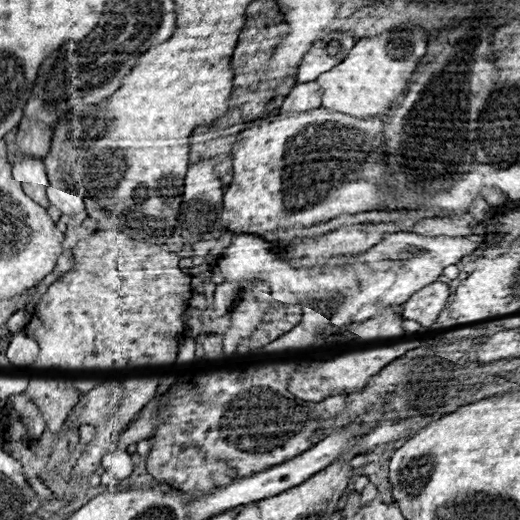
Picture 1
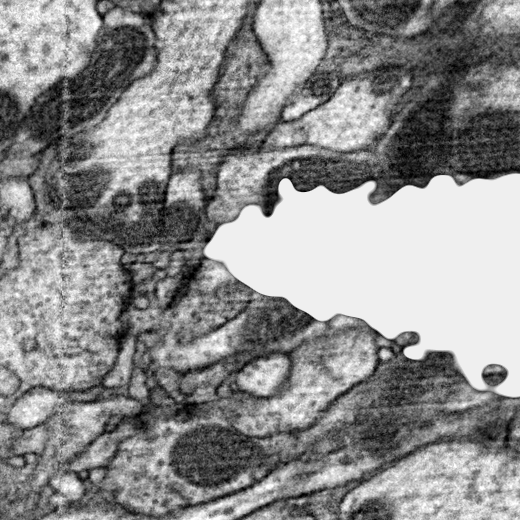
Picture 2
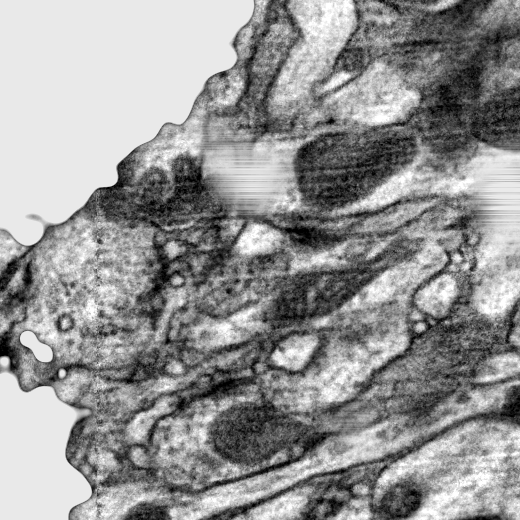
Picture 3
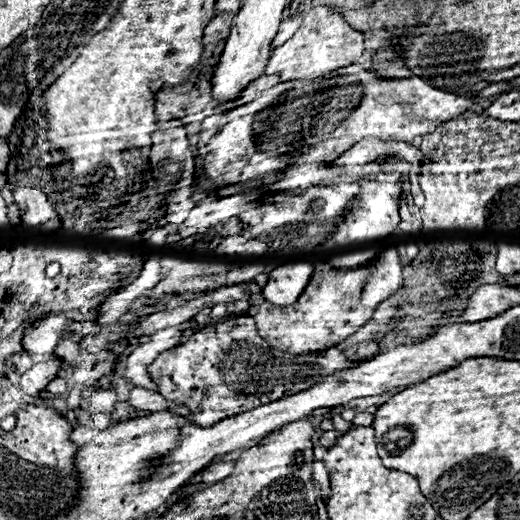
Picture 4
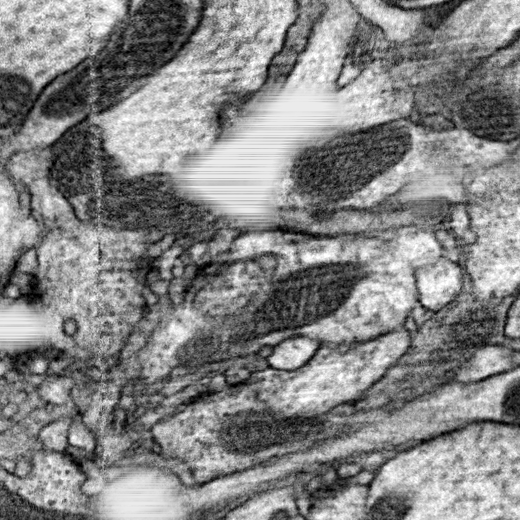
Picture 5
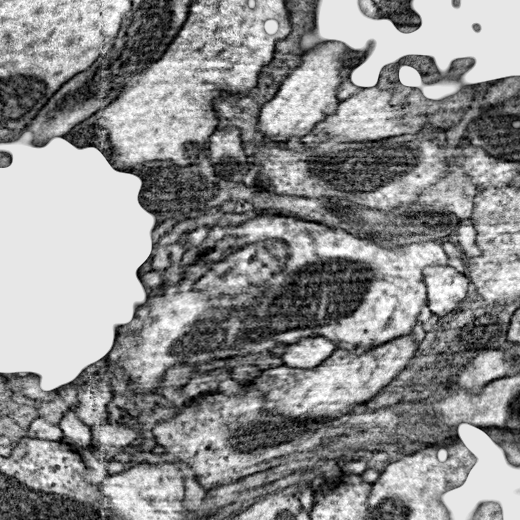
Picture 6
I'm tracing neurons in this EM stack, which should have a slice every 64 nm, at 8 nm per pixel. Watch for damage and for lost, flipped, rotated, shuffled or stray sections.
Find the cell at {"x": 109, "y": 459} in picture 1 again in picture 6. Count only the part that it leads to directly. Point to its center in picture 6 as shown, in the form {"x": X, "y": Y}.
{"x": 113, "y": 435}

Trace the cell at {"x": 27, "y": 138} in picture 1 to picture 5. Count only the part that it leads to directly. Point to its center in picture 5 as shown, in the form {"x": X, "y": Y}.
{"x": 37, "y": 162}

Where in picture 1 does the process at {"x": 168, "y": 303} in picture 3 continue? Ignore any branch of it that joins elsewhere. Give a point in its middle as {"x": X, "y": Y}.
{"x": 213, "y": 325}

